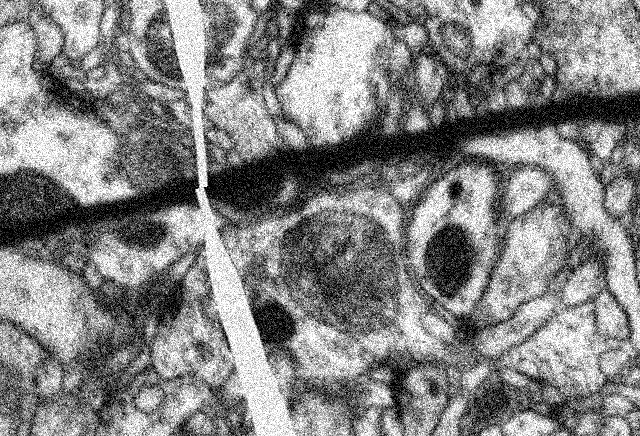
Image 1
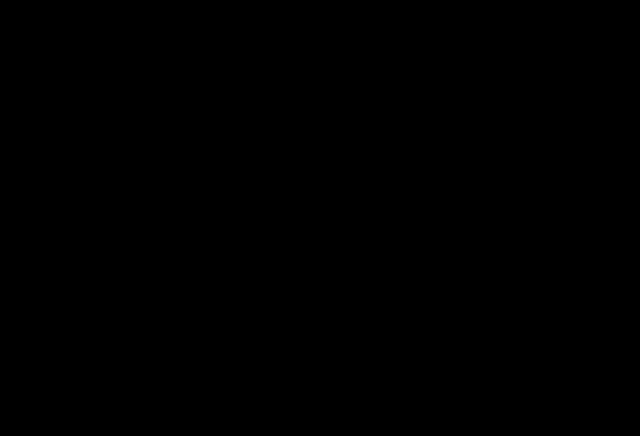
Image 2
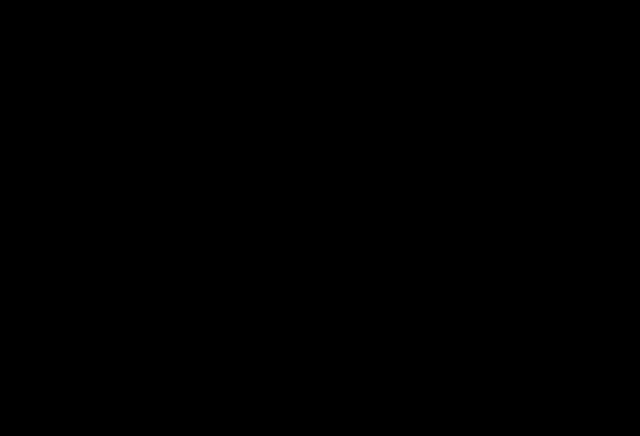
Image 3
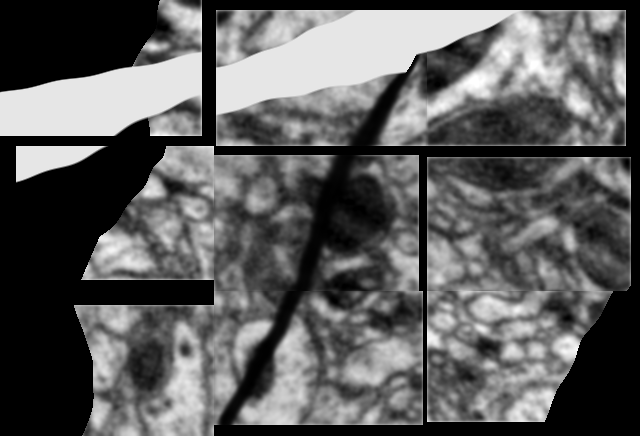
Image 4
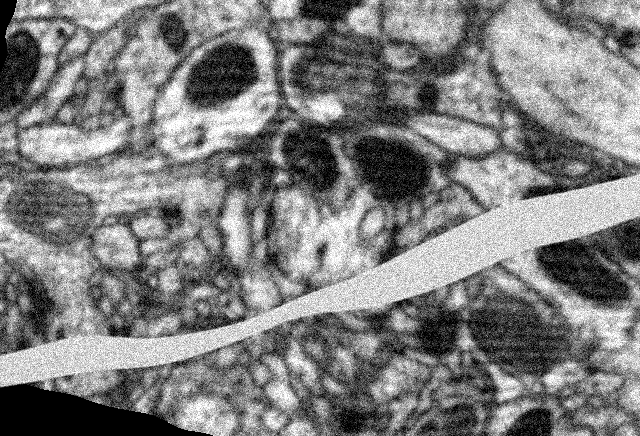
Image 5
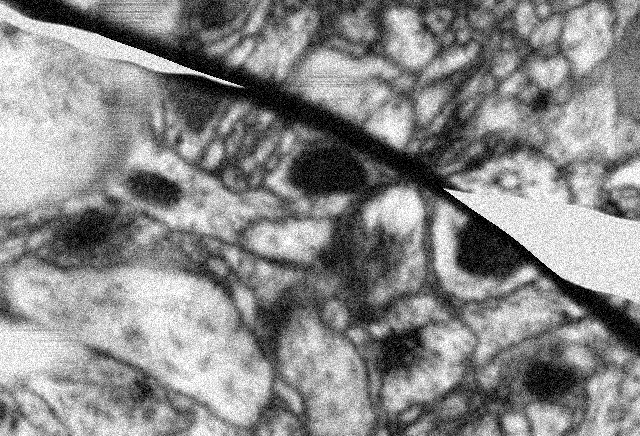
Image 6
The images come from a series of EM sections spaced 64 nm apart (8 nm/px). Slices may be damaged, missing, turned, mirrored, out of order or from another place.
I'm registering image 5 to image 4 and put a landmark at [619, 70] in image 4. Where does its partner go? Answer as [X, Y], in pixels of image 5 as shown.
[584, 418]

